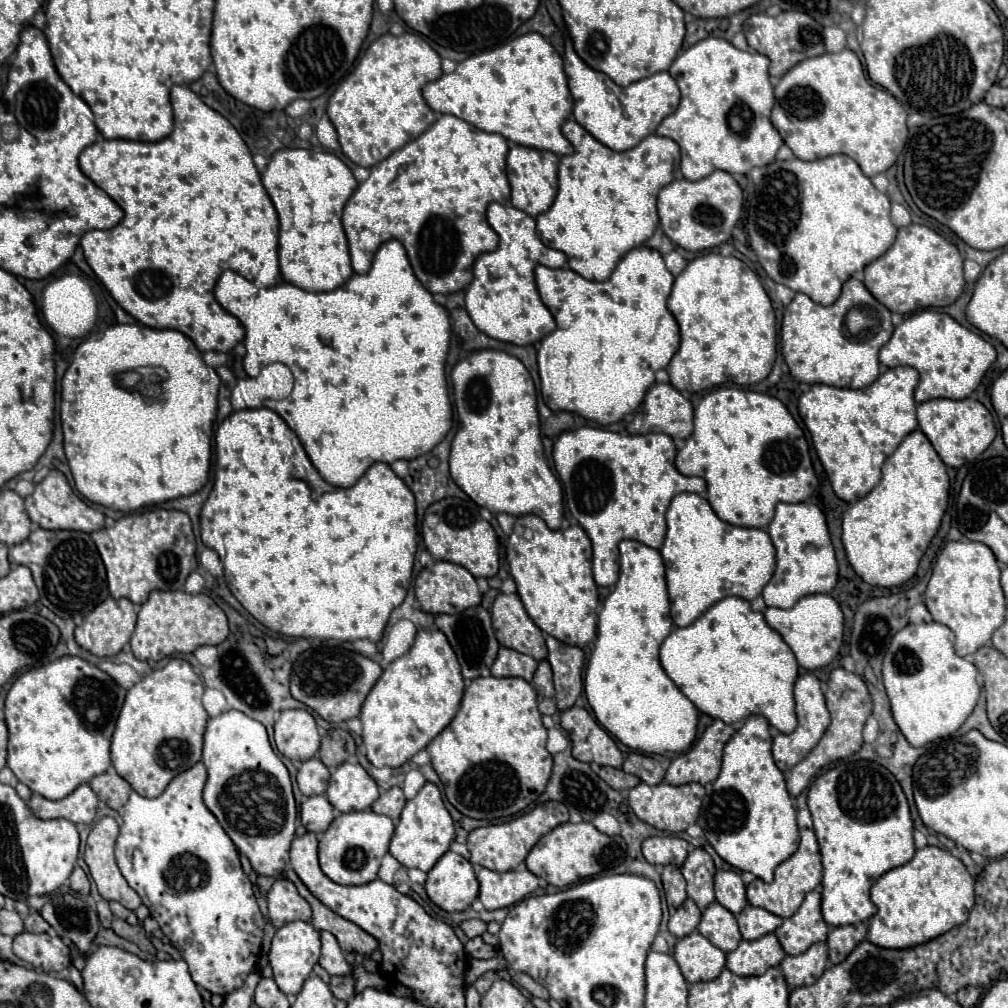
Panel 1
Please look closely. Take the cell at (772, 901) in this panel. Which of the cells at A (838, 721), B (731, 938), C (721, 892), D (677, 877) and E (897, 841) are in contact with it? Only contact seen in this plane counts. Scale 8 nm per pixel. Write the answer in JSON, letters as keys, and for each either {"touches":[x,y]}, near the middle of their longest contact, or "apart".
{"A":"apart","B":"apart","C":{"touches":[746,895]},"D":"apart","E":{"touches":[820,854]}}

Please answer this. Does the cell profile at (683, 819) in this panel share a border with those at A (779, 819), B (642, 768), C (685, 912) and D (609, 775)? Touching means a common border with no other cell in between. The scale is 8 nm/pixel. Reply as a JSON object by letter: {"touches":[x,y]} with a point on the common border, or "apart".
{"A":{"touches":[701,805]},"B":{"touches":[651,784]},"C":"apart","D":{"touches":[632,787]}}

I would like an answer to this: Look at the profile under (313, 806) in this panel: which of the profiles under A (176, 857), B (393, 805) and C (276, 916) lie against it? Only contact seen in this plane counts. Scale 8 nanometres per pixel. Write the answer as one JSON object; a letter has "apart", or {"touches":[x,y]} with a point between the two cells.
{"A":"apart","B":"apart","C":"apart"}

